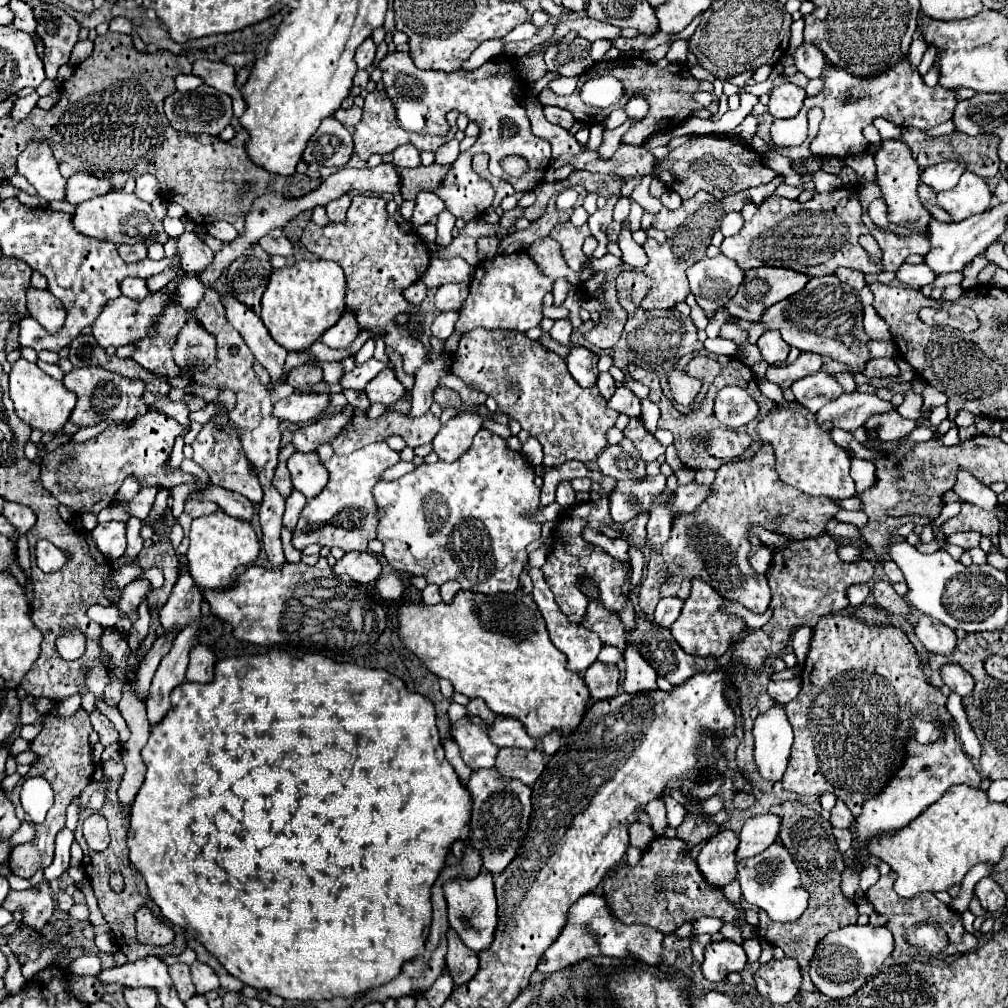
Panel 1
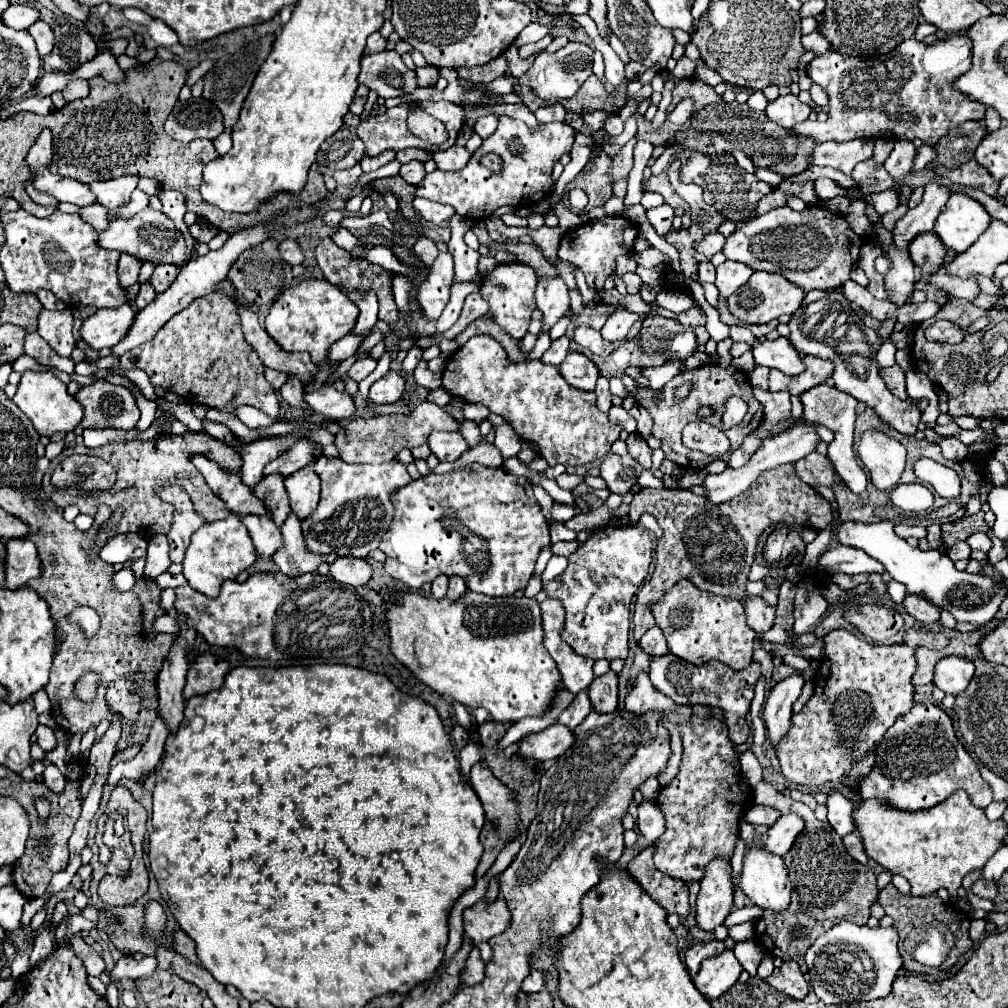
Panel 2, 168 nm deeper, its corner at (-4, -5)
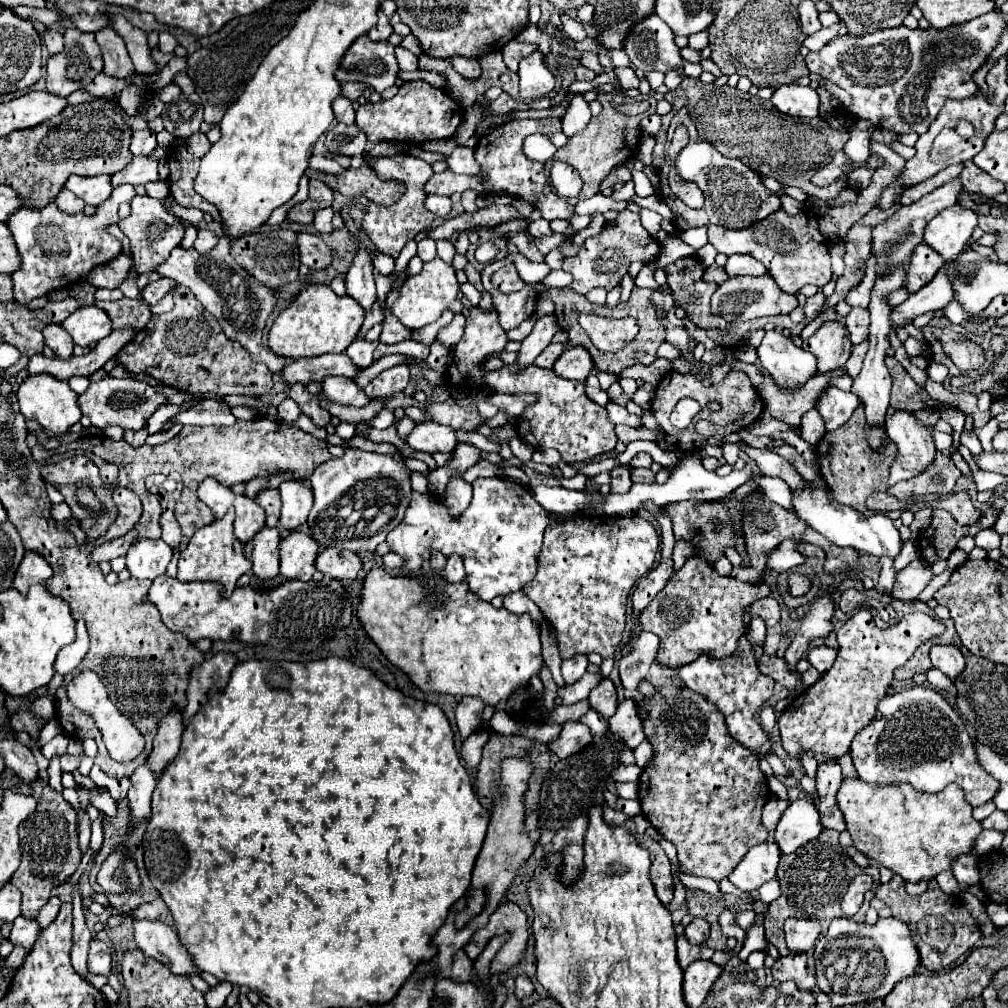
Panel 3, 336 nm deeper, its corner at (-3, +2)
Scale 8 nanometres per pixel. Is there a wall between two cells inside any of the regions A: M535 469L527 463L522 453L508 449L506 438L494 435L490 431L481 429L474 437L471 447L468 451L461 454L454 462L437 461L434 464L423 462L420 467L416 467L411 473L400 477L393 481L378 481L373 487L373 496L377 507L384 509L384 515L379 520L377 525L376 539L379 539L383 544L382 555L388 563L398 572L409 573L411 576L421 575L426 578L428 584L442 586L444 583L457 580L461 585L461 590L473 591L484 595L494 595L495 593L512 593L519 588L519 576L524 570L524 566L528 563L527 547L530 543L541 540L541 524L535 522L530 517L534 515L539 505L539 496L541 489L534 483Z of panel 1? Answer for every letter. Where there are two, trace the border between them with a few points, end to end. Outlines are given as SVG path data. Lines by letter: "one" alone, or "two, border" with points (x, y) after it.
A: one

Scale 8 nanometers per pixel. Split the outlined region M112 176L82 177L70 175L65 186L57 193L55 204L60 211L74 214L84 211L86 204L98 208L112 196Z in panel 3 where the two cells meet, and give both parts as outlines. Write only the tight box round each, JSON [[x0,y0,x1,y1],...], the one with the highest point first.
[[63,175,114,208],[54,189,86,214]]

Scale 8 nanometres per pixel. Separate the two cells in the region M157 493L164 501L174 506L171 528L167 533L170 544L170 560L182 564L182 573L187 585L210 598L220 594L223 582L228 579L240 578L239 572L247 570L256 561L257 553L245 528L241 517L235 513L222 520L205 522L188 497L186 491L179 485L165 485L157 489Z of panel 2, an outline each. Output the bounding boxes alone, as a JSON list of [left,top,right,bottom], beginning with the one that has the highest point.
[[157,485,205,564],[182,513,257,598]]

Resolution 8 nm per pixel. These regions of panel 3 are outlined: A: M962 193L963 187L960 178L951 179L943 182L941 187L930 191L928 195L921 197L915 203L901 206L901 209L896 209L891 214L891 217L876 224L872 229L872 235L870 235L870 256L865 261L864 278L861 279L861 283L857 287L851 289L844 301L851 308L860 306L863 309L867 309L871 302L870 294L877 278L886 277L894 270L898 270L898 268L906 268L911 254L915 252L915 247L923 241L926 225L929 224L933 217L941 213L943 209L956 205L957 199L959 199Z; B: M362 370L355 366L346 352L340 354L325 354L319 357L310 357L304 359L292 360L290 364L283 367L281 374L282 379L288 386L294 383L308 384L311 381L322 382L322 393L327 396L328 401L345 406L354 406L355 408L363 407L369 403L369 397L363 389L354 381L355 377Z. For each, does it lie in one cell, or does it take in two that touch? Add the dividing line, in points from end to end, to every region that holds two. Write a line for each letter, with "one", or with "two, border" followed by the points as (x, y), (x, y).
A: two, border (870, 253), (876, 258), (876, 269), (874, 272), (877, 277)
B: two, border (353, 379), (341, 375), (328, 375), (322, 382)

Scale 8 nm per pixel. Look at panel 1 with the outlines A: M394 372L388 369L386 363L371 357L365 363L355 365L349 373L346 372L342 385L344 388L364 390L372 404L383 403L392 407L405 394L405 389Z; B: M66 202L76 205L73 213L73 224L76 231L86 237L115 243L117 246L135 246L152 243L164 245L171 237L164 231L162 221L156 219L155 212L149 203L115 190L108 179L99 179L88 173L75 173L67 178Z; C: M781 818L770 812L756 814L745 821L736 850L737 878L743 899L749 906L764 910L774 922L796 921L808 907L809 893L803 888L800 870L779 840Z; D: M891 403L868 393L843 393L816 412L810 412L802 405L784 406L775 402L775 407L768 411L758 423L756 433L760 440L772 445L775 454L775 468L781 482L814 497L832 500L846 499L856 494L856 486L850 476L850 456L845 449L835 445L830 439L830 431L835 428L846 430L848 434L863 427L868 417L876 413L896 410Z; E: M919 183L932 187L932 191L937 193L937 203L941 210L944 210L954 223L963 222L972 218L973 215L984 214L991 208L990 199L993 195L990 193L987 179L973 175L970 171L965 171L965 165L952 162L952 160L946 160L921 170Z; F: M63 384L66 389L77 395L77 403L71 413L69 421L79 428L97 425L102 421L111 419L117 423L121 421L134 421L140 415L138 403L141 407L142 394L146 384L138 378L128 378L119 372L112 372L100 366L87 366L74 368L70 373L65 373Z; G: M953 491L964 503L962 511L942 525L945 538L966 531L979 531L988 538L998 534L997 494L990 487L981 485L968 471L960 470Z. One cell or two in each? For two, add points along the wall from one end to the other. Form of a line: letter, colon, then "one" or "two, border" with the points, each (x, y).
A: two, border (386, 367), (374, 377), (363, 389)
B: two, border (114, 190), (84, 200), (77, 206)
C: two, border (778, 840), (776, 839), (758, 854), (744, 857), (738, 861)
D: two, border (815, 412), (815, 423), (821, 429), (829, 431)
E: two, border (965, 171), (953, 186), (937, 194)
F: one
G: two, border (964, 502), (972, 502), (984, 509), (995, 509)

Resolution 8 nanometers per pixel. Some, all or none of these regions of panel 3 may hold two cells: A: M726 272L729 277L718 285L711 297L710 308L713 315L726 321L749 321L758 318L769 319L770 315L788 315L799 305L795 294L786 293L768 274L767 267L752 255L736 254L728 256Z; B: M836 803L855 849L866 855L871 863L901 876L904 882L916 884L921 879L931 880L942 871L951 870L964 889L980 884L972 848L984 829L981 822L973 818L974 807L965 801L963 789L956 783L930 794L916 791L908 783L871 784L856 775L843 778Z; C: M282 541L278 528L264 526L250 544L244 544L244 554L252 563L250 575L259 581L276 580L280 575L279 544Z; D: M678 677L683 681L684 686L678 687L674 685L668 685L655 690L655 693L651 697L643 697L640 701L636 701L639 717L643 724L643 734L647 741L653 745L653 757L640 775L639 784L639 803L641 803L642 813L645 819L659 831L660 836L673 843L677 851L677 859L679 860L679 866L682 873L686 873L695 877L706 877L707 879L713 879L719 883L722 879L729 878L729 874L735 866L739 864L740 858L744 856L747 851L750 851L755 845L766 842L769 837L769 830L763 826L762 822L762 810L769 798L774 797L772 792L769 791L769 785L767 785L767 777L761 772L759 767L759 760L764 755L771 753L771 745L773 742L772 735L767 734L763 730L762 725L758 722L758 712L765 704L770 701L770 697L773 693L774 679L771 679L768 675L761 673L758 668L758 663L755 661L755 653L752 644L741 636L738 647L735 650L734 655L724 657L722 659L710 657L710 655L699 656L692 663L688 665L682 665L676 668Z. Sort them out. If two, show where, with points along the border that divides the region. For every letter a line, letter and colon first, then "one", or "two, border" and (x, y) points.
A: two, border (768, 274), (759, 276), (735, 275), (729, 277)
B: two, border (972, 852), (958, 855), (950, 863), (951, 869)
C: one
D: two, border (684, 686), (704, 696), (724, 717), (727, 731), (740, 744), (750, 748), (760, 757)

